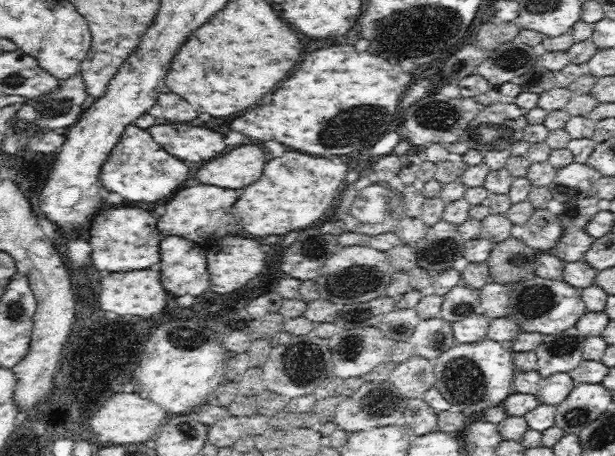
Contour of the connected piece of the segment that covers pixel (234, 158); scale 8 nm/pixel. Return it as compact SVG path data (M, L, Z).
M242 145L198 169L196 179L206 185L240 189L258 181L266 159L258 145Z

